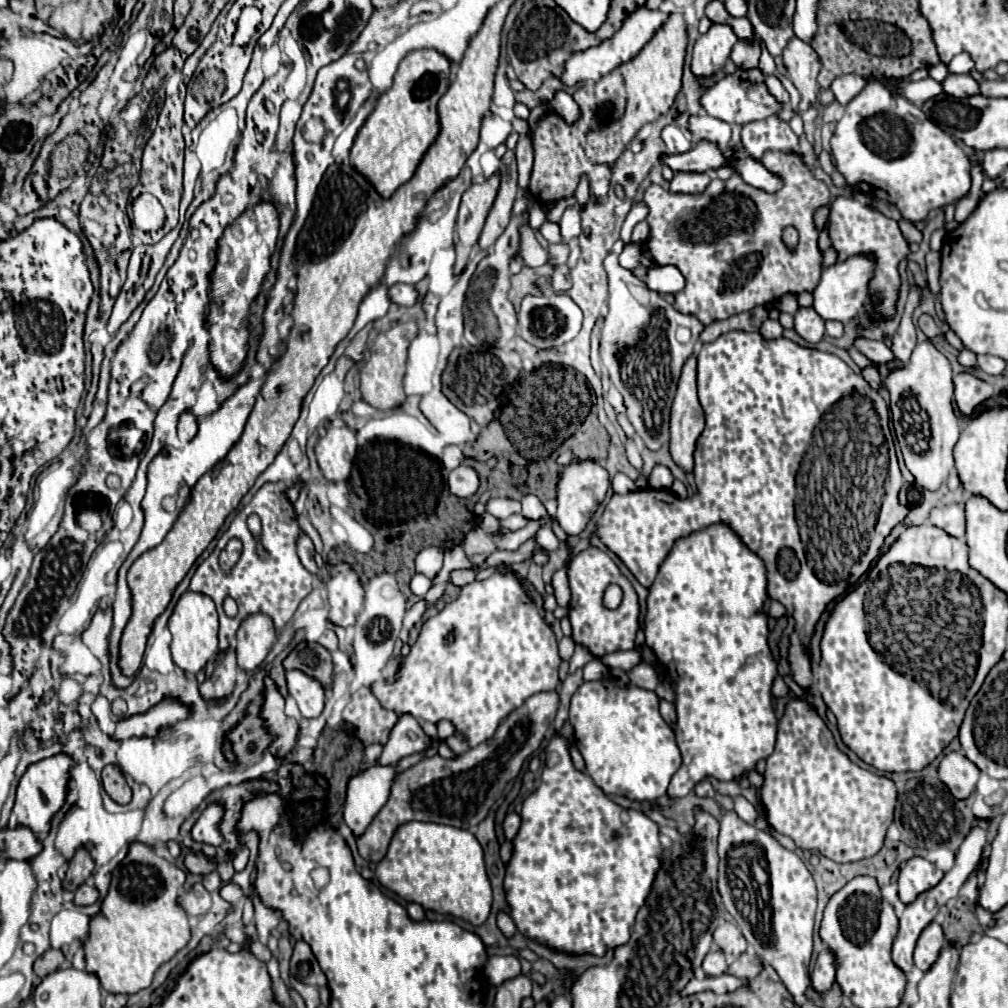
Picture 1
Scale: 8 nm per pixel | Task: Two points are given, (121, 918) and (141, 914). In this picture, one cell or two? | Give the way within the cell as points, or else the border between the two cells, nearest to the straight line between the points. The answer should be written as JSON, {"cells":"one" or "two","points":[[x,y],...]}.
{"cells":"one","points":[[131,911]]}

